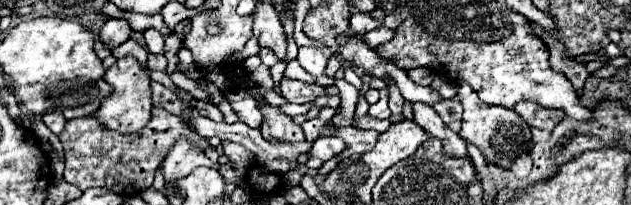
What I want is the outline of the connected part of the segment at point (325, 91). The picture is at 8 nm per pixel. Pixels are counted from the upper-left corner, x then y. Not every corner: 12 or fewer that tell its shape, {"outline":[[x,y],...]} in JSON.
{"outline":[[282,78],[280,96],[292,104],[308,104],[319,96],[339,94],[335,85],[310,86]]}

